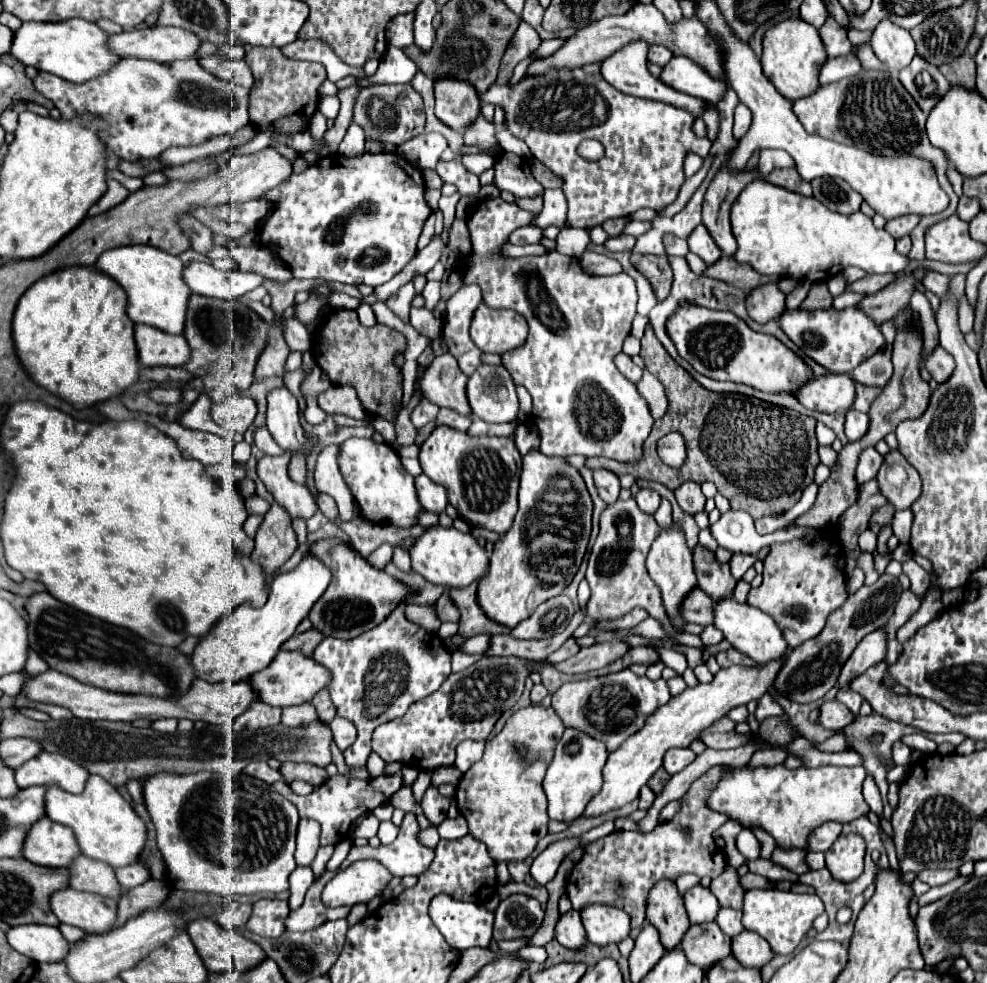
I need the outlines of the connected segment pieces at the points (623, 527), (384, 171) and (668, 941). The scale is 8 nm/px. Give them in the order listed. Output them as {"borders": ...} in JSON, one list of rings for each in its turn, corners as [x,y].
{"borders":[[[[633,498],[617,500],[615,504],[607,506],[601,514],[601,530],[591,548],[589,564],[587,564],[587,582],[591,586],[591,598],[587,604],[587,616],[595,622],[611,622],[633,608],[645,608],[655,620],[661,622],[663,629],[678,643],[687,646],[696,646],[704,650],[705,646],[699,636],[690,633],[677,633],[673,628],[671,618],[665,612],[663,600],[659,596],[657,584],[651,580],[645,568],[647,552],[655,540],[655,532],[659,530],[653,514],[643,512]]],[[[365,152],[361,156],[355,158],[345,158],[339,154],[331,154],[321,158],[317,164],[309,166],[305,172],[301,174],[291,174],[289,180],[285,180],[283,184],[279,184],[277,188],[273,188],[271,192],[263,194],[263,198],[271,200],[275,204],[273,214],[265,220],[261,232],[259,232],[259,240],[263,246],[271,248],[275,254],[279,254],[279,258],[291,268],[295,278],[321,278],[321,280],[335,280],[335,282],[343,282],[343,284],[367,284],[367,286],[379,286],[389,282],[393,276],[397,276],[409,262],[411,258],[417,254],[417,240],[419,234],[423,230],[425,220],[431,216],[431,208],[425,200],[425,180],[419,168],[415,168],[411,162],[403,160],[403,156],[399,156],[397,152],[379,152],[379,154],[371,154]]],[[[661,880],[647,898],[647,920],[659,930],[661,944],[665,950],[675,950],[685,932],[689,930],[687,912],[683,908],[683,900],[675,888],[675,882]]]]}

